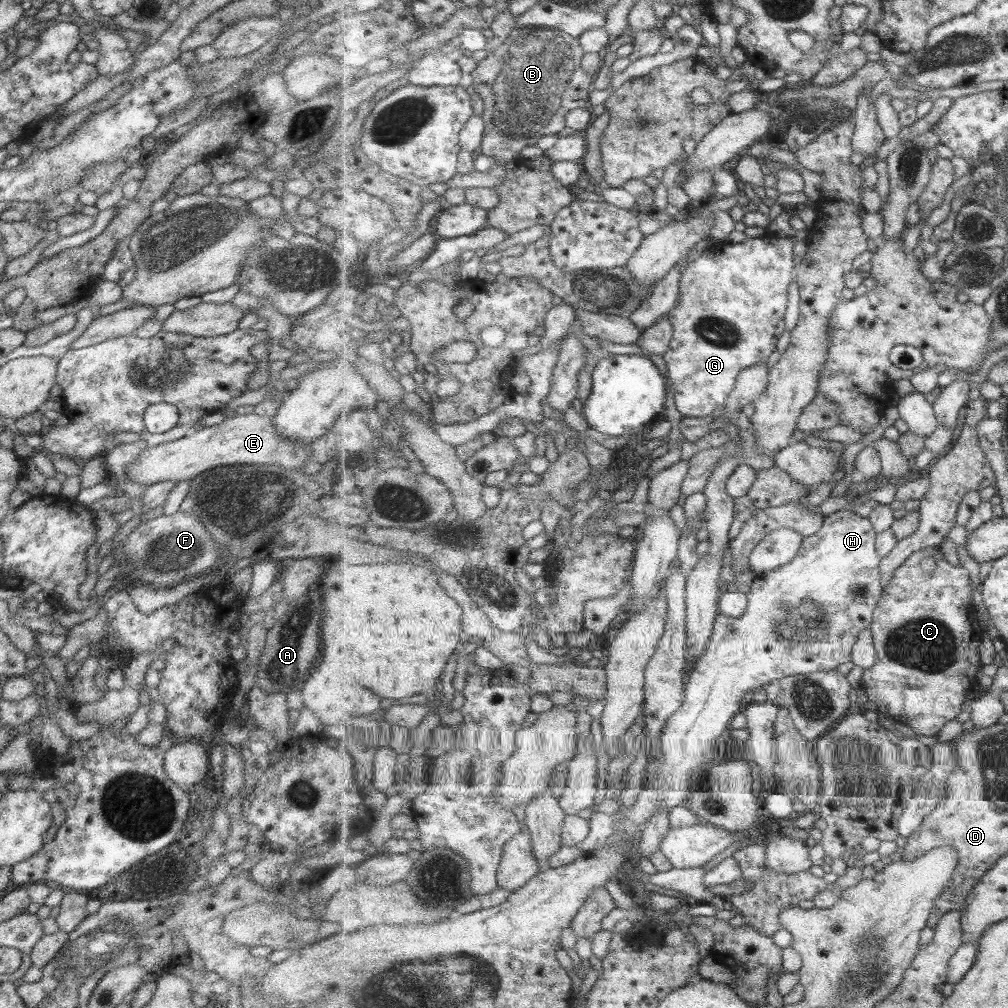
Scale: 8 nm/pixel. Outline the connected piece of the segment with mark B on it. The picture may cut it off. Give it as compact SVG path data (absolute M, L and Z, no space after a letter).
M516 27L506 41L492 50L480 65L483 72L473 76L472 90L478 92L483 100L482 119L486 129L480 154L495 157L503 165L518 158L519 152L527 146L537 146L543 136L557 134L566 126L566 116L576 108L591 110L591 92L595 92L596 75L583 68L584 48L580 39L565 31L549 27Z

